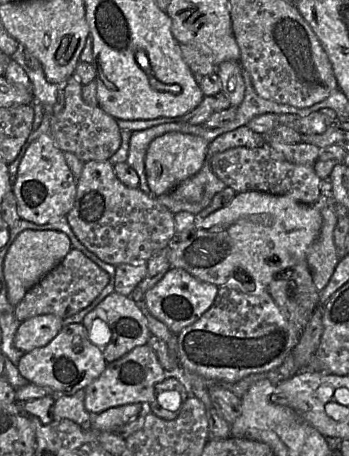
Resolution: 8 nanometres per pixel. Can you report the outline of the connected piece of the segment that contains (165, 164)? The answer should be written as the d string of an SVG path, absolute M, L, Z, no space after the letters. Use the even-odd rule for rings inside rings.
M168 132L155 138L146 153L145 169L150 190L156 195L170 193L178 184L196 175L204 164L210 142L181 132Z

